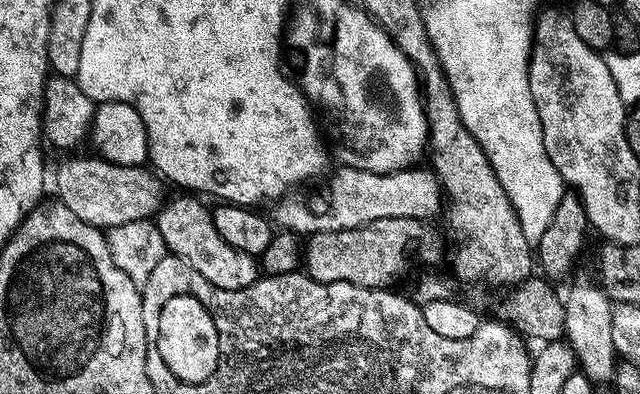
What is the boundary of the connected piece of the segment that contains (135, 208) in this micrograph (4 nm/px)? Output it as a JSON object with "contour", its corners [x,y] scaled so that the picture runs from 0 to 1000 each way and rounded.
{"contour":[[[119,396],[102,398],[106,404],[88,431],[86,500],[103,518],[122,558],[134,558],[134,569],[142,574],[173,579],[184,569],[203,569],[203,558],[236,556],[248,543],[259,510],[258,464],[230,419],[188,421],[158,396],[113,398]]]}

